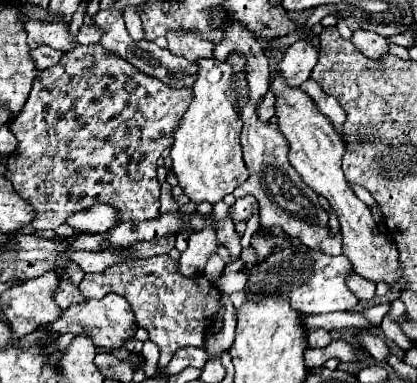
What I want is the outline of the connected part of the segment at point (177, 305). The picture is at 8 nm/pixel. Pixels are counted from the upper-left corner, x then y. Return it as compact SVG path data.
M168 253L146 261L122 261L110 265L102 273L88 273L78 285L88 299L102 299L108 293L122 295L130 301L136 321L148 331L150 341L158 345L158 367L165 367L182 347L204 347L204 335L220 311L220 291L204 275L184 277L178 271L178 261Z

